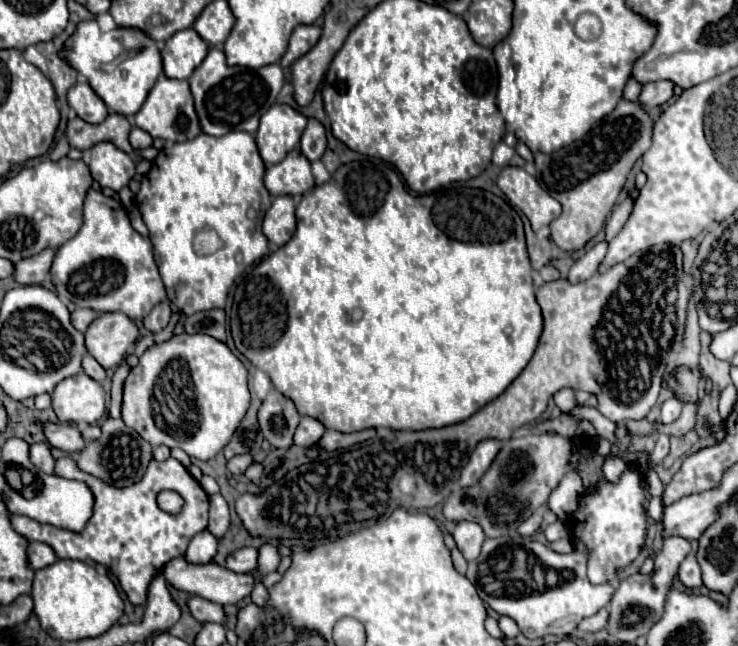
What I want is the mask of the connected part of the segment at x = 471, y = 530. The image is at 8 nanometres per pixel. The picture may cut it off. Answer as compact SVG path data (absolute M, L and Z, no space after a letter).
M458 522L458 526L456 526L452 536L456 540L456 546L460 548L460 552L464 554L464 558L468 562L478 558L482 542L484 542L486 536L484 536L482 528L476 522Z

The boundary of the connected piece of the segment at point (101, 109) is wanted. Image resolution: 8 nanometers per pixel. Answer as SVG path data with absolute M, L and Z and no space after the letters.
M76 84L68 92L68 104L76 110L76 114L90 122L98 124L108 116L108 106L104 100L90 88L90 84Z

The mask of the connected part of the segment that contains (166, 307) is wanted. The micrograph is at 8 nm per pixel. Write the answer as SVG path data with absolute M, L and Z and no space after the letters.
M164 300L162 304L156 304L156 306L152 308L152 312L144 318L144 326L146 326L150 332L160 332L162 328L168 326L170 316L172 316L170 302Z

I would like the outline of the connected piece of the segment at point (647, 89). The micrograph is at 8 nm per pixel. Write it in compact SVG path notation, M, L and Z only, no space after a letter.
M658 80L658 82L650 82L644 86L638 102L646 108L654 108L660 104L666 104L674 94L674 82L670 80Z

